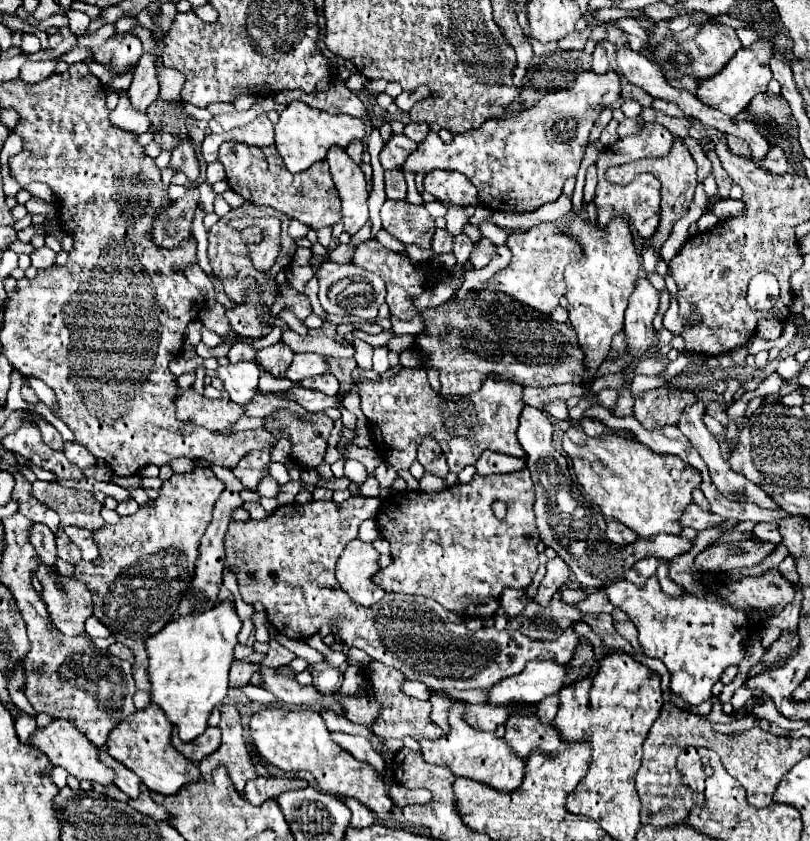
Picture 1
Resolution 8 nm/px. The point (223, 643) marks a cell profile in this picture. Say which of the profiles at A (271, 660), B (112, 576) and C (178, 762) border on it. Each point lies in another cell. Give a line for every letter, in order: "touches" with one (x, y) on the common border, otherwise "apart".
A: apart
B: touches (159, 630)
C: touches (175, 724)

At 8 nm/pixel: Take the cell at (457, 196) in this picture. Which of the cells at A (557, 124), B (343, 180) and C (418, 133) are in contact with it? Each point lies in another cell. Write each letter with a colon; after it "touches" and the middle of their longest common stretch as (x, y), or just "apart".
A: touches (463, 175)
B: apart
C: apart

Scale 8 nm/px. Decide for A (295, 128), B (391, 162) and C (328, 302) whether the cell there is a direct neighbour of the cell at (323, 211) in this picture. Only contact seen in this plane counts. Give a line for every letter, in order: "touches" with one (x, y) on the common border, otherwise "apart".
A: touches (287, 168)
B: apart
C: apart

